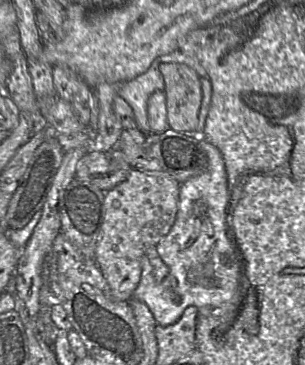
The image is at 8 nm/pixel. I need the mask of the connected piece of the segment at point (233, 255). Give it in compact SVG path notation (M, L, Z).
M203 136L202 138L202 149L208 160L207 168L201 174L180 184L179 207L175 222L170 232L155 245L160 258L168 266L169 272L158 283L147 254L144 254L141 279L134 291L134 297L146 304L156 322L161 326L177 322L189 306L197 309L210 309L211 315L235 319L245 295L243 259L230 234L227 222L230 192L224 160L220 151Z

